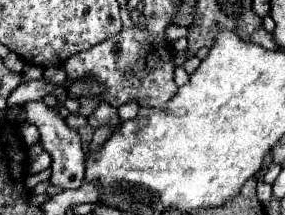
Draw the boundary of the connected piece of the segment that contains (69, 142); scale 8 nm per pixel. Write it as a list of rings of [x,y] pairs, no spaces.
[[[29,101],[25,105],[27,105],[27,117],[29,117],[27,121],[39,127],[41,145],[53,157],[51,185],[61,185],[63,189],[79,189],[85,183],[85,153],[81,149],[79,133],[69,129],[65,125],[65,121],[51,107],[47,107],[43,101]]]

